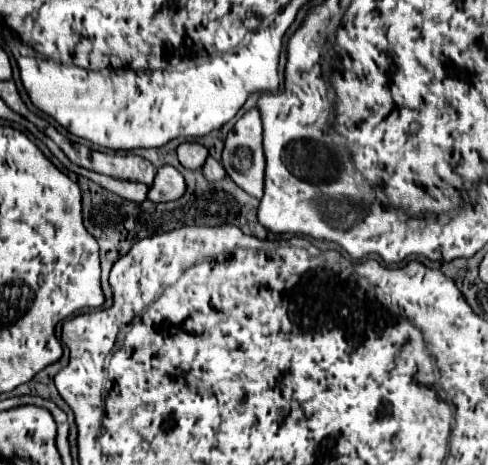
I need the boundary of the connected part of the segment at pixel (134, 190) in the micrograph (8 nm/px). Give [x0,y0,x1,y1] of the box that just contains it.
[64,159,148,203]

